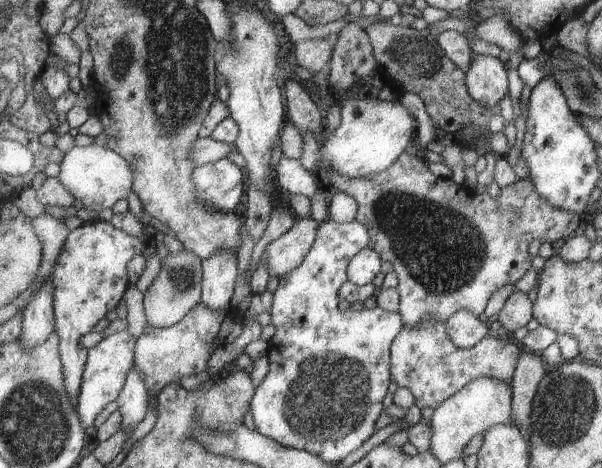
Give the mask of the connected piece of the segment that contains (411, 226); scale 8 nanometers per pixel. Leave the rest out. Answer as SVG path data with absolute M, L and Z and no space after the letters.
M406 152L399 156L397 162L395 162L390 168L387 168L384 172L370 175L367 177L362 177L359 179L351 179L350 177L343 177L341 173L334 171L329 171L323 175L324 184L332 192L342 191L343 193L348 193L353 196L358 203L359 210L356 221L360 224L366 226L370 230L370 242L369 247L375 250L381 257L383 261L389 261L394 272L397 274L399 282L396 288L399 290L401 296L400 303L400 316L403 316L403 321L405 322L405 327L409 329L419 328L426 321L433 320L439 323L445 323L449 321L451 316L454 316L457 312L461 310L469 310L473 312L476 316L481 316L487 308L487 302L491 300L491 296L495 294L496 290L503 288L507 285L515 285L529 270L534 267L533 257L527 252L529 244L533 240L538 240L542 243L555 244L557 240L569 239L575 235L575 230L579 226L583 226L586 217L584 215L579 215L578 213L563 211L559 208L554 208L541 193L537 193L535 186L530 182L529 179L520 179L516 184L510 185L505 189L502 189L501 194L495 198L491 198L489 194L482 193L476 194L475 191L467 188L465 185L459 185L453 178L437 178L431 170L429 170L428 160L425 158L417 158L411 154L406 154Z

